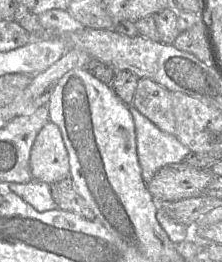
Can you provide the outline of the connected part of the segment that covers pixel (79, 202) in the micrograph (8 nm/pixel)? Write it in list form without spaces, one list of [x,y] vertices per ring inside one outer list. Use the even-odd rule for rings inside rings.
[[[69,174],[52,182],[50,190],[58,209],[78,214],[87,220],[96,221],[94,212],[75,191]]]

